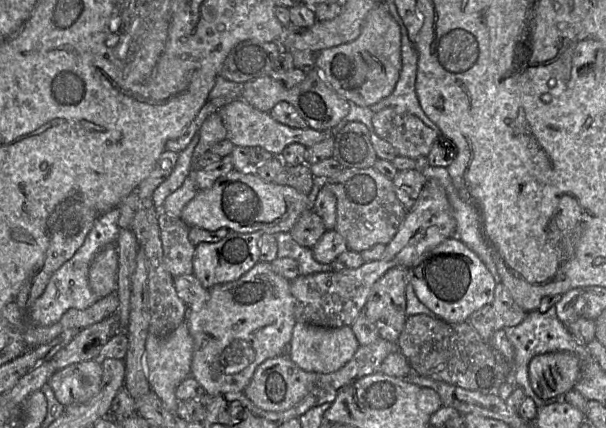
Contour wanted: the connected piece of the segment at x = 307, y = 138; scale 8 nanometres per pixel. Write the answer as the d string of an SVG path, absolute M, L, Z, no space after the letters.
M235 99L221 107L218 111L227 130L227 138L235 147L260 147L270 152L274 157L280 157L289 144L299 143L309 148L330 136L330 132L313 130L311 128L298 129L274 120L269 113L262 112L249 105L243 99Z

